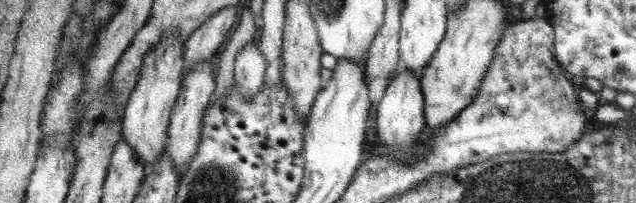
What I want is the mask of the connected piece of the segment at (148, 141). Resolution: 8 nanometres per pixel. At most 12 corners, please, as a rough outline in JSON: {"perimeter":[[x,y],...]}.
{"perimeter":[[170,32],[142,58],[121,139],[160,159],[180,91],[183,42]]}

